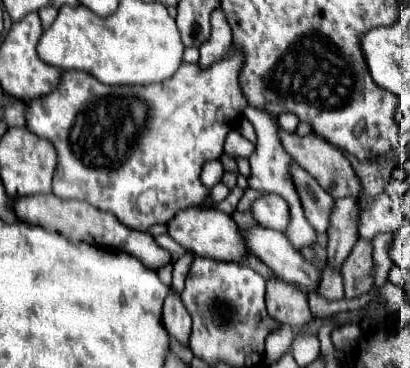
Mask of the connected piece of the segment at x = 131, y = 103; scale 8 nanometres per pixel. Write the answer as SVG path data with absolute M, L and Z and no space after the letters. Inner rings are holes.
M231 44L227 54L207 68L181 64L173 78L147 86L107 86L85 72L63 72L59 86L45 96L27 100L25 124L35 136L51 140L57 150L53 194L65 200L83 200L103 212L113 212L121 224L133 230L147 230L153 224L167 224L179 210L199 206L211 198L201 184L199 172L207 160L223 154L227 132L241 118L247 98L239 88L243 52ZM145 194L155 196L151 206L141 204Z

